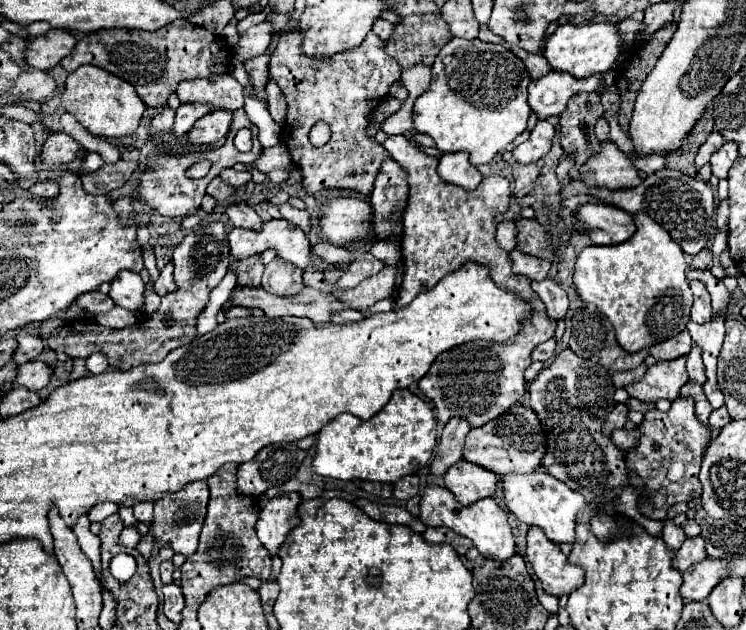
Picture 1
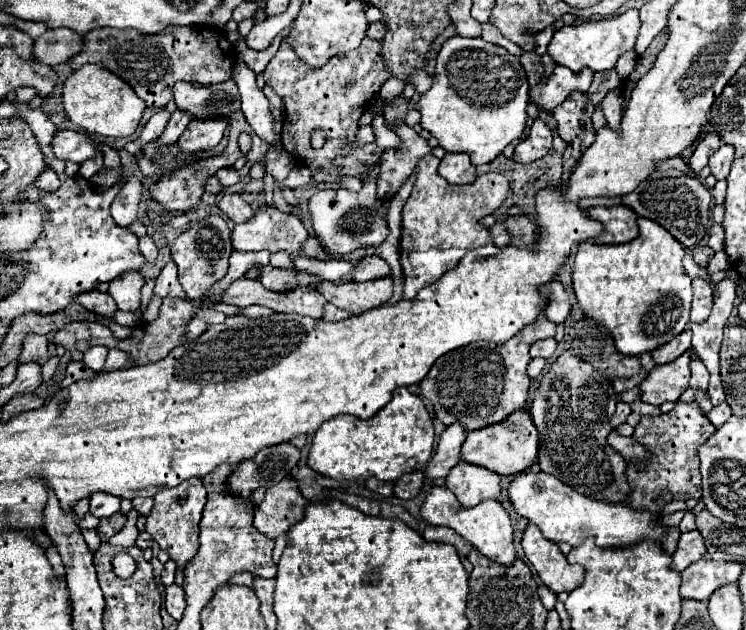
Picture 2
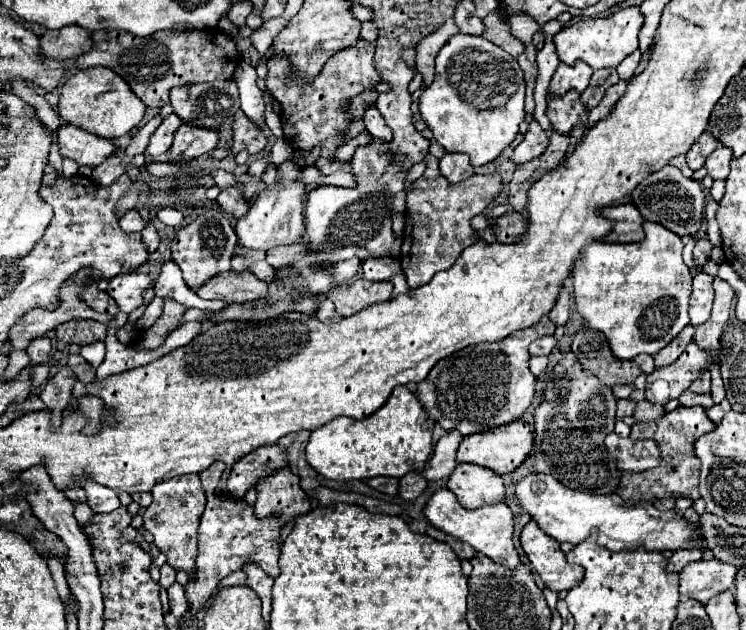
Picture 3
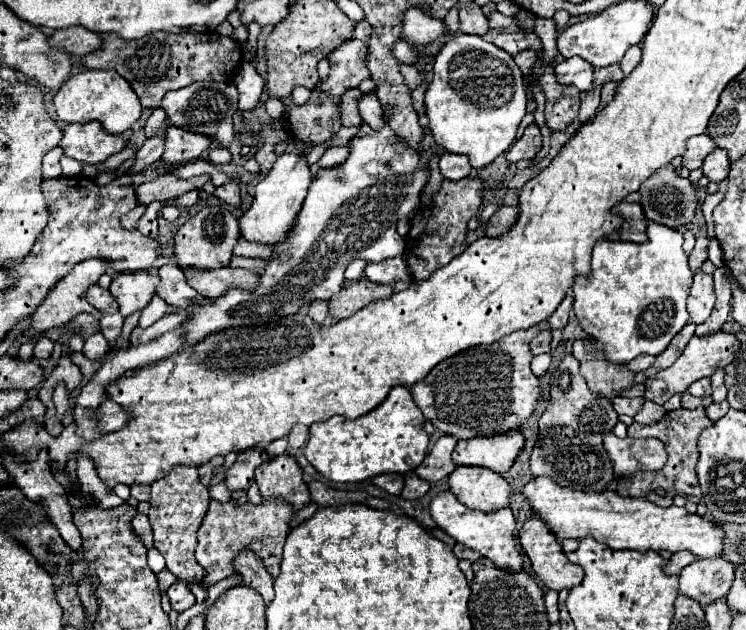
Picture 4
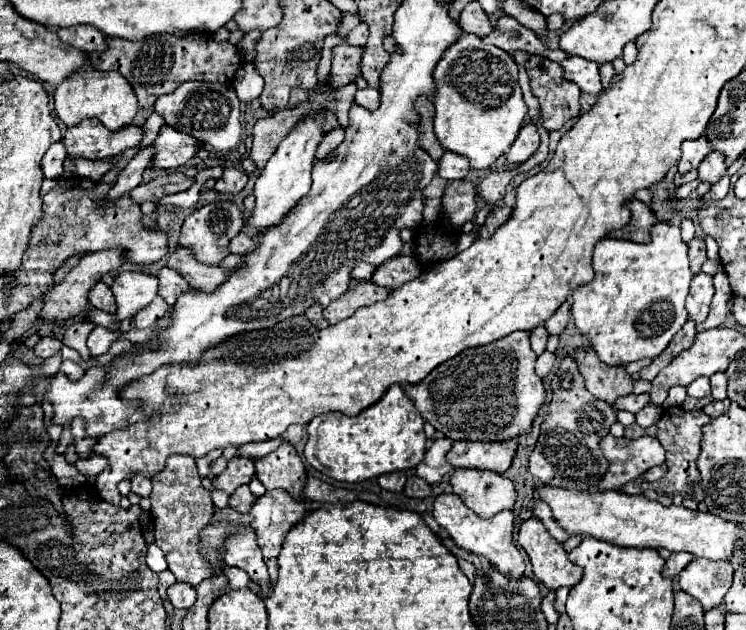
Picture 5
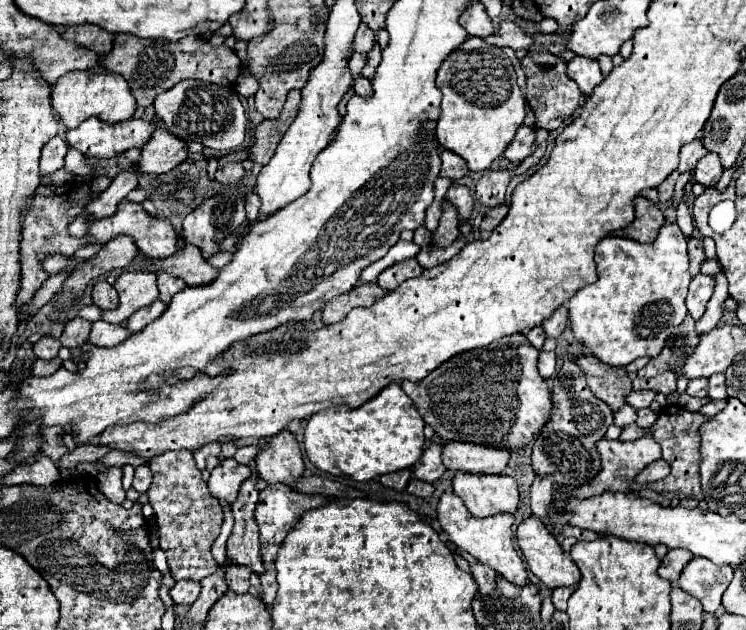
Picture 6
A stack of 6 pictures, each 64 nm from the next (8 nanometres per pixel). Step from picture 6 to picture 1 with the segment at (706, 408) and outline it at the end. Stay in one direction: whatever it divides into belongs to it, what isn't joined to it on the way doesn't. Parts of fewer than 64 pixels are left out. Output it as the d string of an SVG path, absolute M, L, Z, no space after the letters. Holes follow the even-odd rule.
M722 406L722 408L716 408L716 410L712 410L712 414L710 414L710 420L708 420L708 424L712 426L712 428L722 428L724 424L728 424L730 422L730 416L728 416L728 410Z

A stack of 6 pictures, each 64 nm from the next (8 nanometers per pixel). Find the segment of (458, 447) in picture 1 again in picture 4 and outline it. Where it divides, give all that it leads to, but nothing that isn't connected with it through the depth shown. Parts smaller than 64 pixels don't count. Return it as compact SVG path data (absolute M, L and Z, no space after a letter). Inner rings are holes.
M442 436L436 440L436 444L432 446L432 450L428 452L428 456L424 458L424 462L416 468L416 474L420 478L424 478L426 482L438 482L446 476L452 474L452 470L456 468L452 464L452 450L456 446L456 438L454 436Z

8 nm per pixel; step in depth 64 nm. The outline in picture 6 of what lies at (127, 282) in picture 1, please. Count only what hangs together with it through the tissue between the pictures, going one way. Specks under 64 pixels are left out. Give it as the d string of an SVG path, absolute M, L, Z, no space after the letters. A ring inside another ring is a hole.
M124 272L116 280L114 288L120 294L120 304L116 310L102 312L102 320L110 324L122 324L136 310L152 304L158 298L156 274L152 272Z

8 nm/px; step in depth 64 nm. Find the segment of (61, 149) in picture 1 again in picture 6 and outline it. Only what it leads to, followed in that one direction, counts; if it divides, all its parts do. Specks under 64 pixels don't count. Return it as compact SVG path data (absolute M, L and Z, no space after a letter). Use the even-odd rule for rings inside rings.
M88 118L78 128L68 130L66 142L86 156L112 158L124 150L144 146L154 128L160 128L160 124L142 118L124 120L120 124L104 124L98 118Z

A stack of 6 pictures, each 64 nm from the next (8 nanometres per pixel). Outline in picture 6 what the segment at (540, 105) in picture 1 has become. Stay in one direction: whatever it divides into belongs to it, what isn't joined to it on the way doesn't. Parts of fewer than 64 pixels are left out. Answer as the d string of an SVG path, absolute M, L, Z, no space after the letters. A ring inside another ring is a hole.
M576 56L574 60L568 62L568 76L578 82L580 90L584 94L590 94L594 90L596 84L602 82L602 72L600 72L600 66L596 60L588 60L586 56Z

